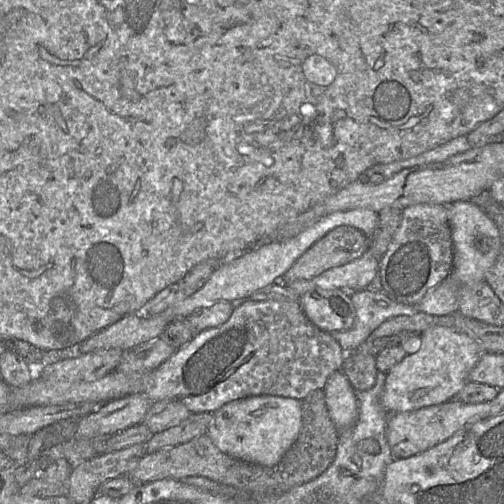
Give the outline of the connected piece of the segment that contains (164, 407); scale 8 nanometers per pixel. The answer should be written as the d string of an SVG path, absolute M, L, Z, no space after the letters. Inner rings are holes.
M177 400L154 402L141 422L155 434L178 425L191 415L187 407Z

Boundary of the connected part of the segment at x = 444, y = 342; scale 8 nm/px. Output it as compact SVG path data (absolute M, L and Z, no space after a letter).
M432 326L420 338L419 349L386 373L381 403L388 414L414 411L456 399L484 353L472 338L444 326Z

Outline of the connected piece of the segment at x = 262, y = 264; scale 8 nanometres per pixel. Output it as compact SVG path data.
M356 208L330 213L293 238L274 240L245 251L227 261L219 262L219 266L197 292L157 315L169 315L174 319L186 318L195 310L211 306L219 301L230 301L234 304L241 302L255 292L275 282L279 282L282 276L305 251L334 228L343 225L353 226L371 241L378 223L379 213L368 208Z

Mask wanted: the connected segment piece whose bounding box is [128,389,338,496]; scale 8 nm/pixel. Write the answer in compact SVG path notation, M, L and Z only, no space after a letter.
M324 389L310 392L301 401L302 426L300 432L282 459L272 467L246 462L219 450L205 433L188 442L145 455L128 474L136 483L166 478L183 480L191 476L212 479L237 491L240 496L267 496L281 494L309 482L332 463L336 453L338 430L330 418Z

